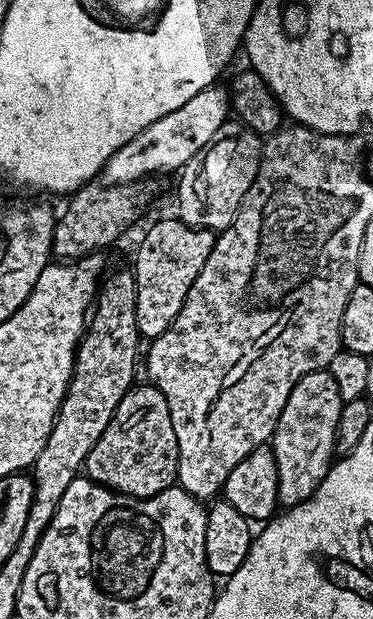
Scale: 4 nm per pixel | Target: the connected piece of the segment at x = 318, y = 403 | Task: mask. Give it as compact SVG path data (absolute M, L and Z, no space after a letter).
M327 370L305 374L293 386L269 441L277 458L277 494L284 509L305 502L326 478L337 456L337 418L341 418L343 402L341 394L337 394L337 382L333 382Z

